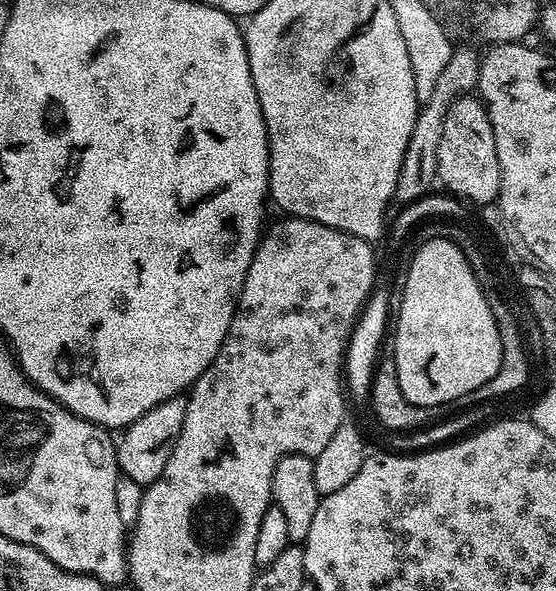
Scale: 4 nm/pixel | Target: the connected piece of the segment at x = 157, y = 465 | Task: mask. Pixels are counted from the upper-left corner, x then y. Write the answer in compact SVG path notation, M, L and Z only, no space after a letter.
M187 396L171 397L158 403L158 407L146 411L146 415L142 415L134 423L130 423L116 441L117 470L142 487L153 485L159 477L163 477L166 463L170 463L170 455L174 451L174 443L178 443L178 435L182 435L187 406Z

